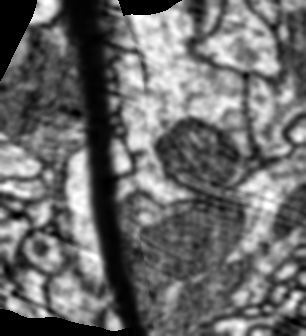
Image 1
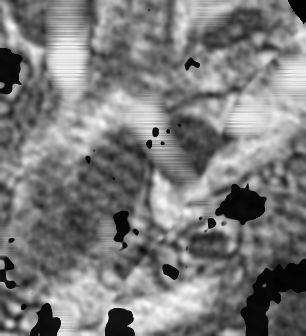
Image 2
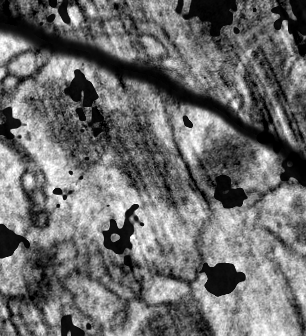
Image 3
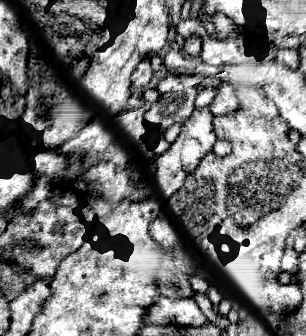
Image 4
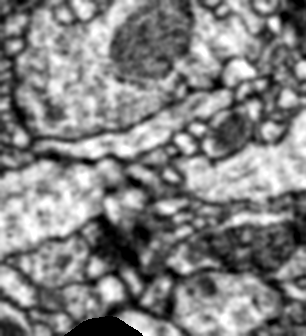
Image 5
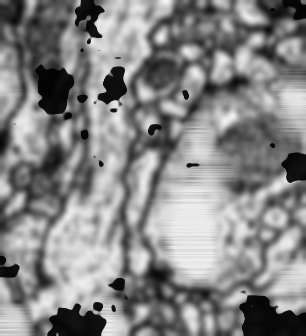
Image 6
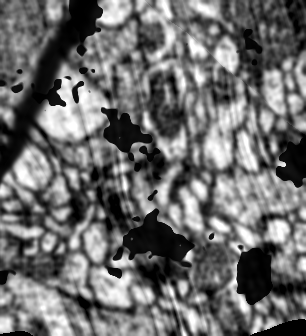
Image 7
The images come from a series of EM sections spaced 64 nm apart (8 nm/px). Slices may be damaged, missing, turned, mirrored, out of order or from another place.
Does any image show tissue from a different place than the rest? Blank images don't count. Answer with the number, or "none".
7

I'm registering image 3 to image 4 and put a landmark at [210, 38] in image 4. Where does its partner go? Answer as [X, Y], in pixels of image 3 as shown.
[76, 3]

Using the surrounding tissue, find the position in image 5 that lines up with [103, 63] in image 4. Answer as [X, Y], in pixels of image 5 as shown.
[284, 179]

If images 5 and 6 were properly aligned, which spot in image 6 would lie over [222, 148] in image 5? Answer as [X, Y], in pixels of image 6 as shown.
[141, 80]

